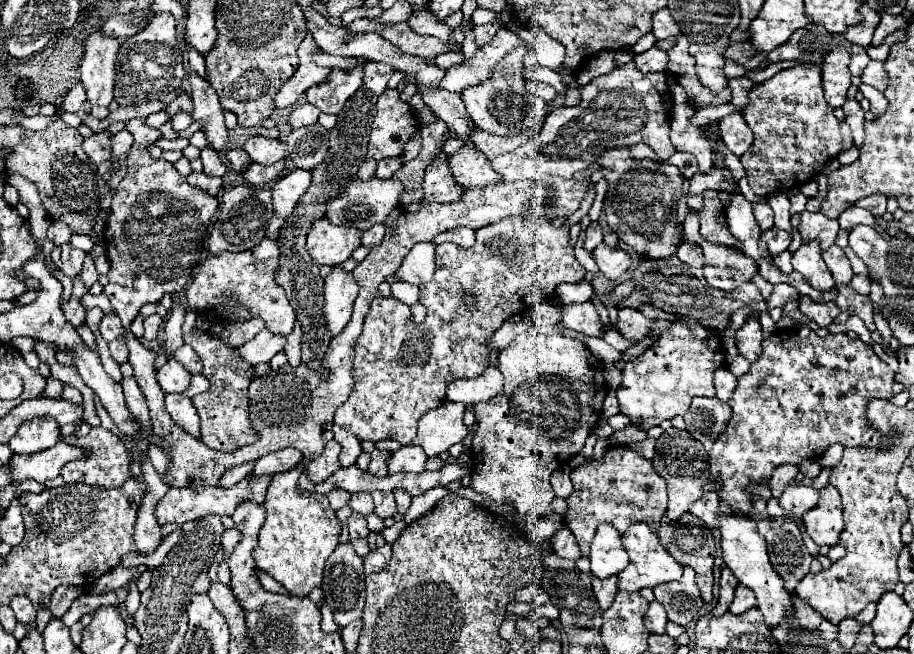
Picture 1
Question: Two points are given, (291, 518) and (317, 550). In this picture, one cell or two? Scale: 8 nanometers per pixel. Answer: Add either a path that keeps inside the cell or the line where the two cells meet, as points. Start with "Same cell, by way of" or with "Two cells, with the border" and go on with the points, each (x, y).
Same cell, by way of (314, 527)

